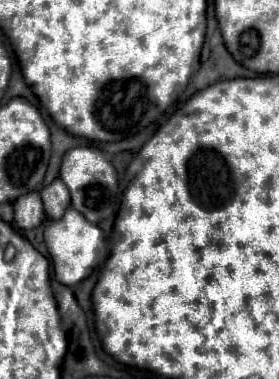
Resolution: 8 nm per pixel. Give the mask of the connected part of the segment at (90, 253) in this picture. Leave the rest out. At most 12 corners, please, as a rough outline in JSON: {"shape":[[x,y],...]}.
{"shape":[[68,208],[44,230],[58,282],[84,280],[106,252],[102,230]]}

